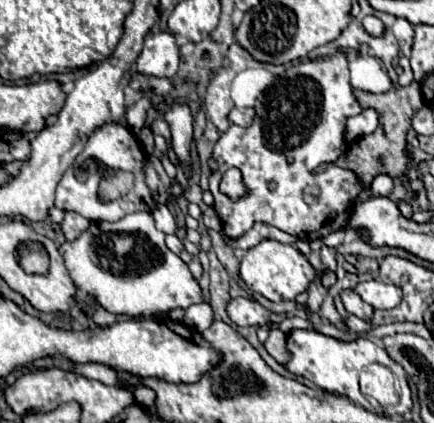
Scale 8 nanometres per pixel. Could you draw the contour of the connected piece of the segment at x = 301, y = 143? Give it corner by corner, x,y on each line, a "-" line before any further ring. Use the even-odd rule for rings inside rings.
336,52
322,62
308,60
290,66
260,94
254,110
254,124
248,128
232,124
216,142
212,154
218,170
210,176
210,192
214,196
214,210
222,220
224,236
236,240
254,222
270,222
308,242
344,228
354,200
364,190
362,180
354,170
338,166
328,166
324,172
312,170
320,164
332,164
342,154
346,120
362,112
348,82
346,56
-
232,166
242,170
250,190
248,196
236,202
218,190
222,174

